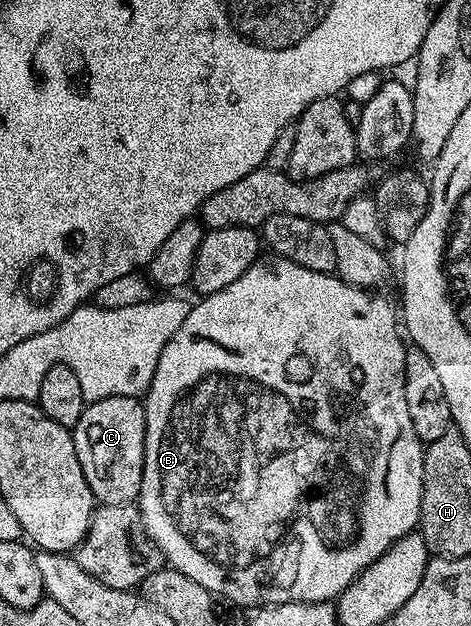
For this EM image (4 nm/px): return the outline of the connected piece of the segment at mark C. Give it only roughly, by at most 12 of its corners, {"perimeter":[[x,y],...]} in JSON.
{"perimeter":[[136,397],[86,404],[77,461],[102,505],[135,503],[145,461]]}

